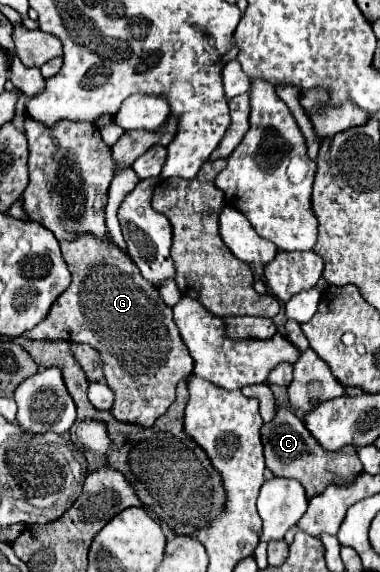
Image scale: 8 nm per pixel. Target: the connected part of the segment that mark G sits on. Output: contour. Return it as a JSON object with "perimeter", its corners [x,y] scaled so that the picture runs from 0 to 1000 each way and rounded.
{"perimeter":[[[242,407],[205,411],[189,421],[158,421],[163,449],[179,460],[189,477],[184,502],[147,523],[116,565],[95,568],[84,579],[68,579],[63,593],[105,596],[184,596],[184,600],[232,600],[242,603],[274,631],[274,659],[284,677],[305,687],[295,722],[311,736],[368,740],[395,747],[458,701],[458,684],[474,663],[505,656],[511,628],[468,582],[468,572],[453,558],[453,540],[426,526],[416,505],[389,495],[347,453],[289,418],[268,421]]]}

